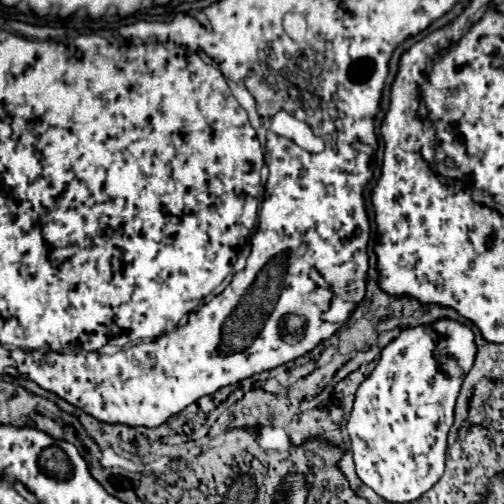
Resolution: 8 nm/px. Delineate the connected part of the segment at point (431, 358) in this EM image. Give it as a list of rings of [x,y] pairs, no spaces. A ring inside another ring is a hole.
[[[438,319],[430,325],[408,327],[381,351],[380,358],[370,377],[358,387],[354,407],[346,421],[346,435],[354,453],[358,477],[372,487],[380,497],[392,503],[408,503],[426,493],[444,473],[446,437],[454,423],[454,405],[464,377],[448,377],[440,369],[438,359],[450,359],[466,375],[476,357],[474,331],[452,319]]]

